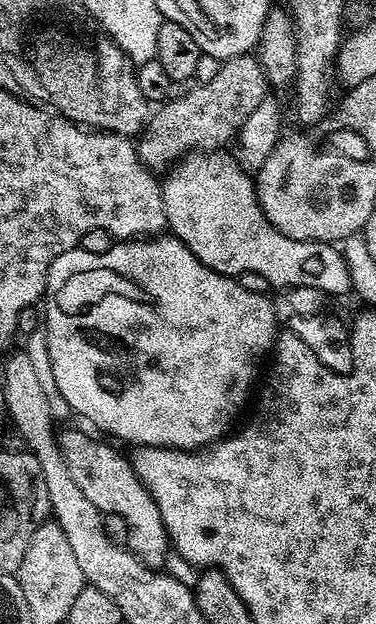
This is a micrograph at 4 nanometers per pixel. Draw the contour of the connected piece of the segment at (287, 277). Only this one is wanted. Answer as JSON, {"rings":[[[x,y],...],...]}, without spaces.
{"rings":[[[214,150],[204,154],[190,154],[180,162],[174,163],[168,169],[167,175],[164,177],[161,184],[161,193],[163,194],[163,210],[165,211],[165,223],[168,231],[172,233],[176,239],[184,242],[187,250],[191,250],[191,254],[195,254],[195,258],[199,258],[199,262],[203,262],[203,266],[207,266],[211,270],[215,270],[224,276],[233,276],[235,270],[244,270],[254,272],[255,274],[263,274],[263,278],[267,278],[270,289],[284,290],[286,288],[318,288],[330,294],[336,294],[341,288],[341,283],[344,285],[347,280],[347,269],[345,266],[345,258],[342,256],[317,256],[315,248],[293,248],[295,238],[287,238],[279,230],[275,230],[275,226],[271,226],[271,222],[267,222],[267,218],[263,214],[263,210],[257,201],[257,186],[254,177],[250,175],[246,169],[242,168],[237,163],[236,155],[225,153],[225,150]]]}

